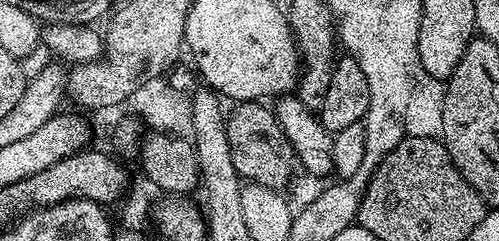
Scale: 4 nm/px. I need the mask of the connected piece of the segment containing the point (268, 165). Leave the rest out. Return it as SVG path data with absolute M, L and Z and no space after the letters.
M263 101L242 102L233 114L226 118L226 136L230 144L230 156L234 156L234 168L245 183L253 182L271 190L280 190L288 182L294 167L294 151L282 132L275 113L264 107Z

